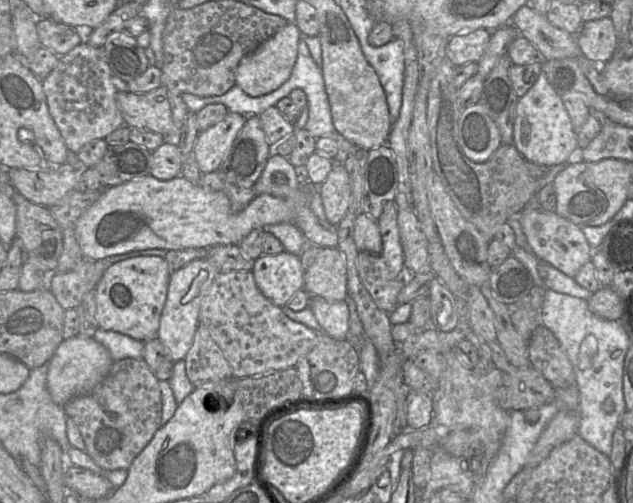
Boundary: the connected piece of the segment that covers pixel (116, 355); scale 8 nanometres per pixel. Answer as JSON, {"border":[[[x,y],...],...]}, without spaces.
{"border":[[[100,328],[93,338],[108,350],[114,362],[125,358],[143,359],[145,342]]]}

